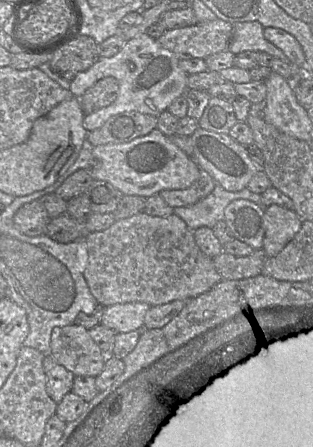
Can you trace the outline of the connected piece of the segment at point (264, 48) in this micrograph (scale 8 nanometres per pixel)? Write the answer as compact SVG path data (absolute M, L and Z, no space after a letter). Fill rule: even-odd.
M257 21L234 23L229 50L235 55L244 51L266 52L273 58L285 61L283 51L264 37L264 29Z

